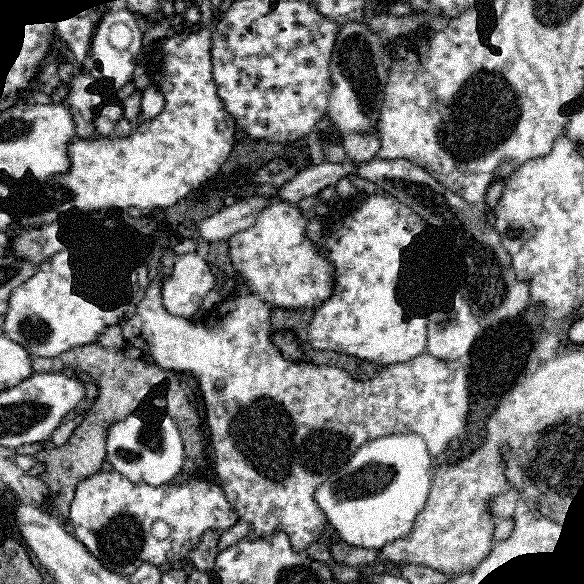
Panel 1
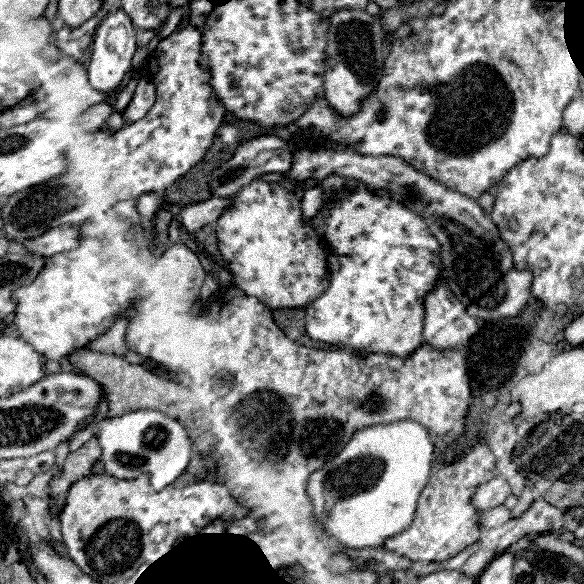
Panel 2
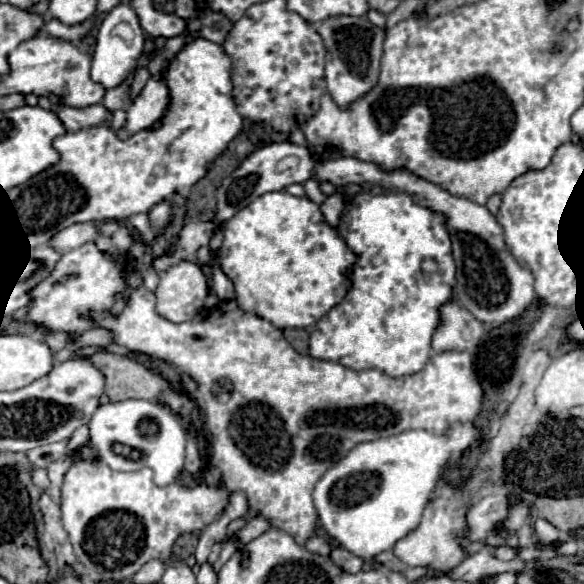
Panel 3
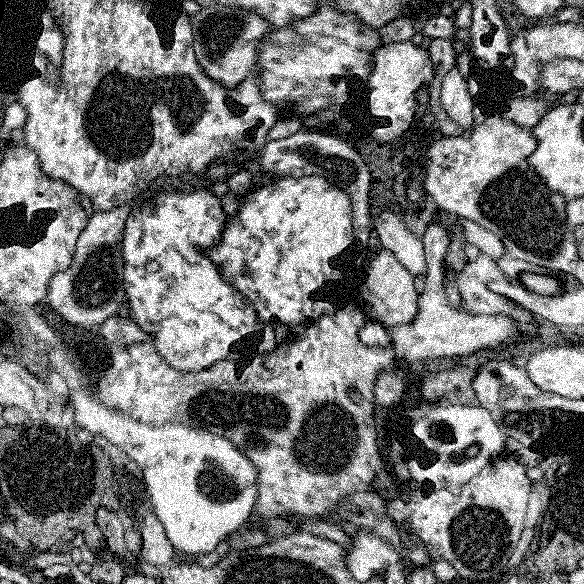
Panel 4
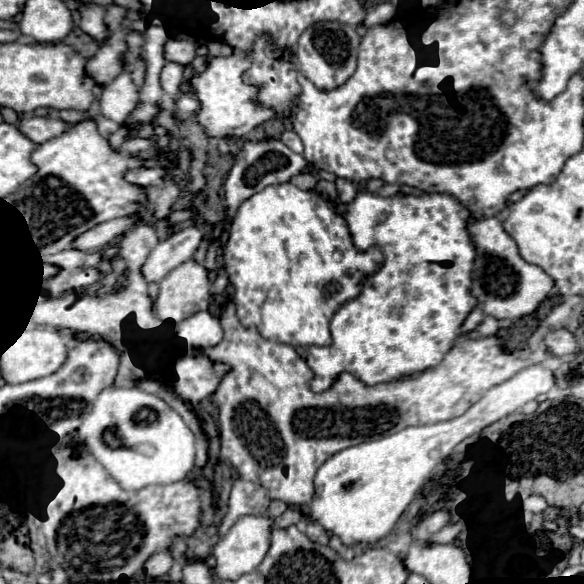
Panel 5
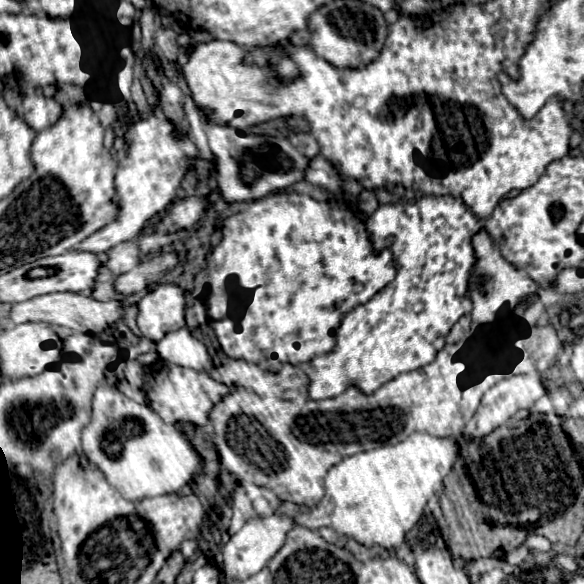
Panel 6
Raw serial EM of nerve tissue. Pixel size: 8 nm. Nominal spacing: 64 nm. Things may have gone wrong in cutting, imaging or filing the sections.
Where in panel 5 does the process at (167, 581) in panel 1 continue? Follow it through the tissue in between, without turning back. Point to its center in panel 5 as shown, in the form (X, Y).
(196, 576)

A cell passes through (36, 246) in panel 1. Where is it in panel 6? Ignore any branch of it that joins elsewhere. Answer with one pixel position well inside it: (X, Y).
(145, 194)

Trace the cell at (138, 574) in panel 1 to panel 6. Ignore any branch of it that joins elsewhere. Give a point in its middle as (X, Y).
(174, 565)

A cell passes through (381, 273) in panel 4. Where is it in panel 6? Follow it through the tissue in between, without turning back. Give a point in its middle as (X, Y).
(164, 309)

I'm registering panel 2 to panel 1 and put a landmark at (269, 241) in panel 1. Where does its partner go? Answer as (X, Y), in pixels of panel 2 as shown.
(258, 229)

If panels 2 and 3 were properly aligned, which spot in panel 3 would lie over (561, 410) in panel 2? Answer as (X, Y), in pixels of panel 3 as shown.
(565, 415)

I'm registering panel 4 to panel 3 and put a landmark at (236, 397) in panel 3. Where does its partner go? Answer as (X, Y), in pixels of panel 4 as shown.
(343, 399)

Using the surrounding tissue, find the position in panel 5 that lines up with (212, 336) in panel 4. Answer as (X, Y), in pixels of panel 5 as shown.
(377, 355)

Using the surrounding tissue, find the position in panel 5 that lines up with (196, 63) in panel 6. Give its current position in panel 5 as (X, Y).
(215, 75)

